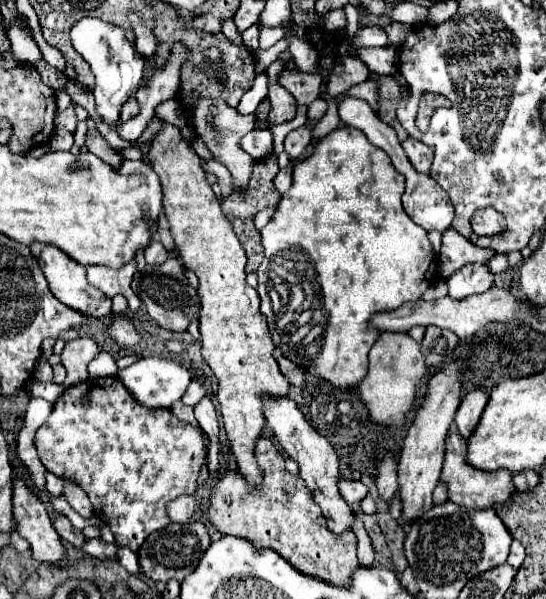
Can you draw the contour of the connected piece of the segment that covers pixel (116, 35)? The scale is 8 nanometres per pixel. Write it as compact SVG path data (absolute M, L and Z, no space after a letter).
M85 17L77 21L71 27L69 35L71 35L73 49L91 65L91 71L95 75L97 85L93 89L93 95L95 95L97 115L107 125L115 125L119 121L119 111L125 99L129 99L139 87L139 81L143 77L143 65L145 65L143 55L139 55L135 47L125 39L123 29L103 23L101 19L95 19L95 17Z

